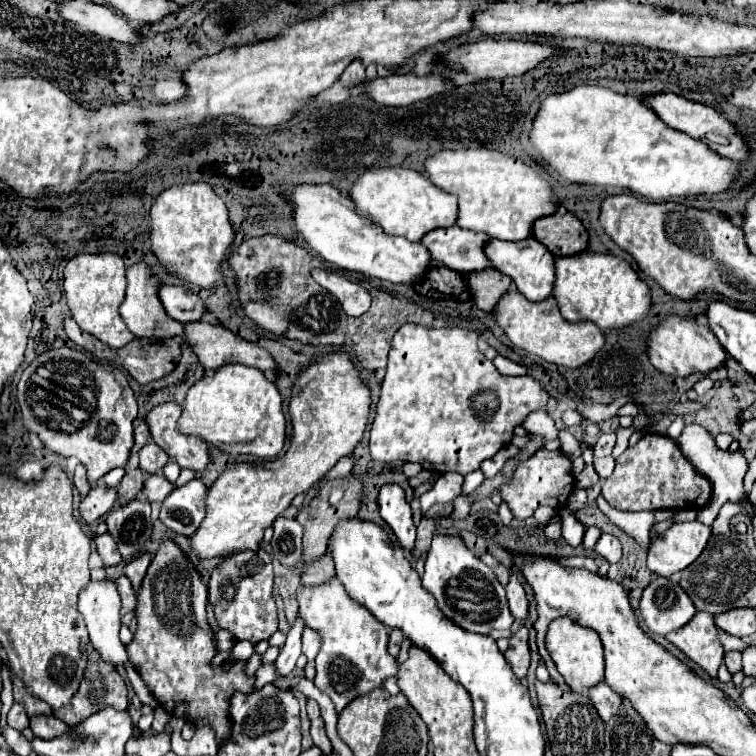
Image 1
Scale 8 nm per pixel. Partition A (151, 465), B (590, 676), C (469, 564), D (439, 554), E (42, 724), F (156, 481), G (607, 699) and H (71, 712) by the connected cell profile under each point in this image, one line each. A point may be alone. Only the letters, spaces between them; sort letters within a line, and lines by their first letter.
A
B
C D
E
F
G
H

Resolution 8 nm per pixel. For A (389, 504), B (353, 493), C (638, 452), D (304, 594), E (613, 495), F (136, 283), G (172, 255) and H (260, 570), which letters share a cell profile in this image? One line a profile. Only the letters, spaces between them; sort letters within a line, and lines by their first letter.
A
B
C E
D
F
G
H

